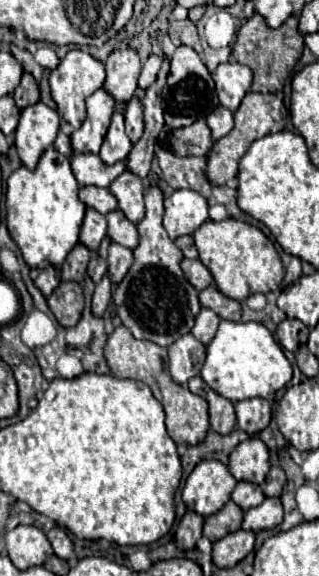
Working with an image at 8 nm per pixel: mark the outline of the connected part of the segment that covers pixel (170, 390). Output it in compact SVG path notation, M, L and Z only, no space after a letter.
M117 326L115 332L109 336L107 346L105 346L105 360L111 368L111 372L117 378L131 378L131 380L141 380L145 382L153 396L163 404L165 416L167 416L167 432L173 438L175 444L189 444L195 446L199 444L207 430L209 430L209 412L207 412L207 402L201 396L191 394L187 386L175 384L167 372L167 348L161 348L155 342L149 340L135 340L131 336L131 330L125 326Z

